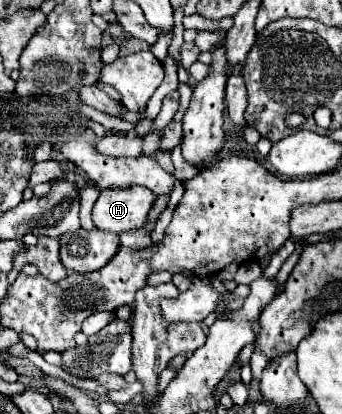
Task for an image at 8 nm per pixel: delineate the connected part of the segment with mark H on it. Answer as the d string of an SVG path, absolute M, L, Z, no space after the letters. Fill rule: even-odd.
M106 189L100 191L92 209L94 227L110 233L140 229L152 209L154 195L148 189Z

